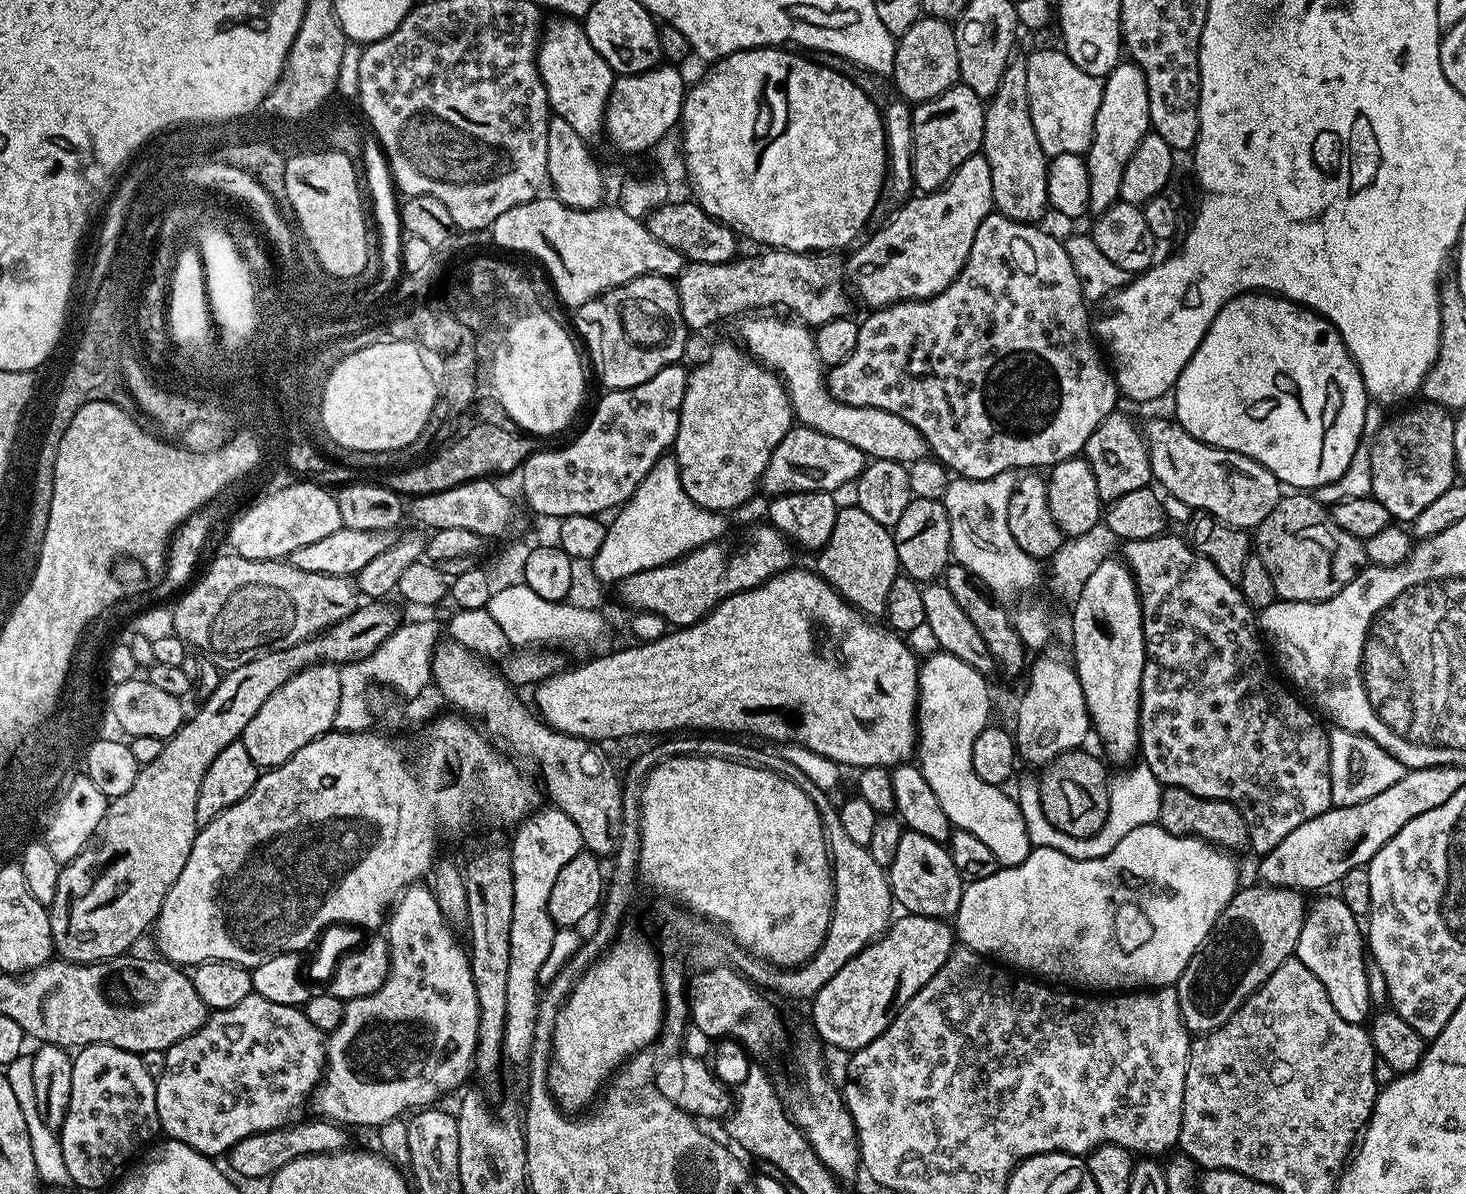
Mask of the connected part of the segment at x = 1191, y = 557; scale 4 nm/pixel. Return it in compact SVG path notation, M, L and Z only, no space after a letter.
M1161 534L1145 540L1126 540L1122 544L1122 548L1124 548L1122 559L1131 570L1133 578L1136 579L1136 589L1140 595L1140 605L1144 615L1144 669L1140 687L1139 755L1145 766L1154 774L1154 778L1160 780L1161 785L1190 790L1190 794L1198 794L1202 798L1214 798L1233 804L1242 814L1242 818L1246 818L1251 851L1263 854L1274 850L1274 846L1278 846L1278 842L1282 842L1282 838L1286 838L1286 834L1290 834L1290 830L1302 826L1302 822L1327 812L1329 808L1333 807L1332 787L1330 786L1329 729L1324 728L1325 721L1307 703L1304 705L1295 696L1297 693L1291 687L1283 688L1272 677L1273 665L1270 663L1270 656L1266 651L1265 641L1258 631L1257 617L1254 615L1254 609L1241 594L1239 587L1232 584L1230 578L1225 578L1222 570L1218 570L1218 566L1214 566L1214 562L1210 562L1201 552L1197 552L1185 537L1183 540L1180 536L1168 535Z

